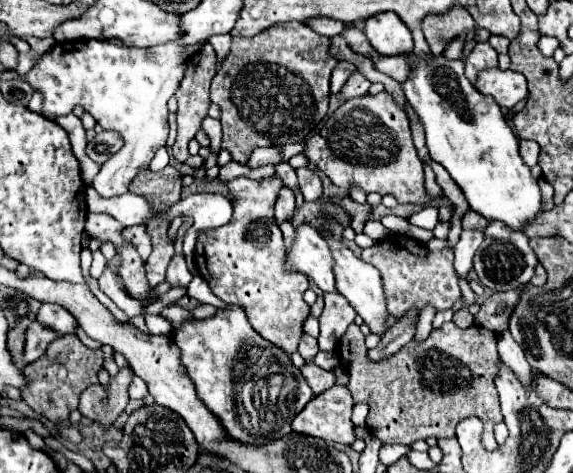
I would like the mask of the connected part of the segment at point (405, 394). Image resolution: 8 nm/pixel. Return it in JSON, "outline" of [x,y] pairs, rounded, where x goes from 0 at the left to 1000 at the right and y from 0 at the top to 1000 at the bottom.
{"outline":[[[780,681],[773,685],[773,693],[756,698],[742,723],[735,727],[714,723],[710,732],[703,732],[703,740],[696,740],[696,748],[686,748],[682,757],[675,757],[675,765],[651,770],[640,757],[640,732],[634,727],[634,706],[627,689],[613,685],[588,727],[588,753],[595,757],[595,770],[602,774],[613,799],[609,825],[620,850],[644,850],[640,905],[668,939],[717,943],[724,930],[742,930],[749,922],[787,926],[801,888],[815,879],[832,879],[846,896],[841,937],[853,951],[864,947],[860,901],[878,888],[878,875],[871,863],[871,841],[867,841],[867,825],[860,808],[864,782],[867,782],[867,715],[864,706],[857,706],[857,698],[843,698],[839,689],[822,689],[815,698],[805,698],[791,681]]]}

